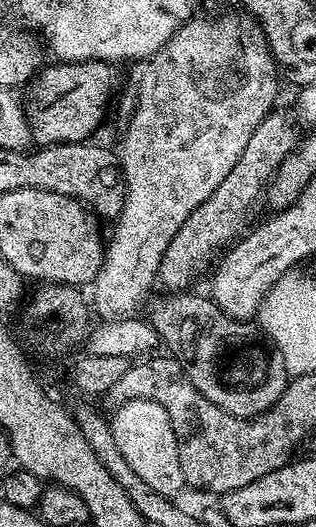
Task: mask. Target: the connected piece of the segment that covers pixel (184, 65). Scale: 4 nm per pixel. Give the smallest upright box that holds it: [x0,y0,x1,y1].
[92,16,280,320]

